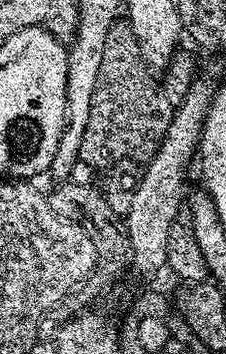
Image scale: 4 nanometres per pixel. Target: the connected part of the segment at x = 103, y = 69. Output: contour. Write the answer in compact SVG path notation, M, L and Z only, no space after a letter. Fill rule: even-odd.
M115 23L104 44L95 91L92 92L92 98L98 98L98 102L91 99L88 123L80 142L79 163L83 167L106 170L118 162L149 162L159 150L168 124L195 76L193 62L180 56L166 68L164 80L158 82L142 61L138 41L130 26ZM94 106L98 106L98 114L94 114Z

